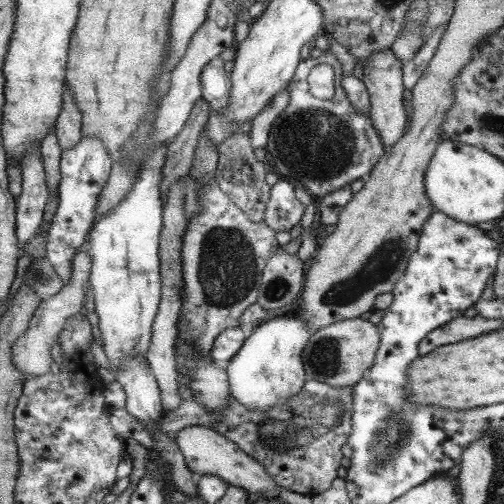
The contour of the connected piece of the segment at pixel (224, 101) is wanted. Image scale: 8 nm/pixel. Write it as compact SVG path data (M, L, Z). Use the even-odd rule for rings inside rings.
M214 57L206 64L201 74L202 99L208 102L211 112L220 112L228 106L230 100L229 72L224 69L225 61Z

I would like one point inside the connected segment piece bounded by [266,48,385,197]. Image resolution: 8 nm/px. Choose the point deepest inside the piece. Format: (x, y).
(322, 145)

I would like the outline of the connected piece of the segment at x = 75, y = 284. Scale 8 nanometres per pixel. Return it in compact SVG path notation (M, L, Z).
M89 236L81 251L73 258L73 276L70 276L70 282L64 285L60 292L50 296L48 300L41 300L41 305L30 319L29 330L13 344L13 356L16 359L18 369L21 369L25 379L28 377L45 375L50 372L52 361L51 348L54 343L61 338L62 330L65 330L66 322L69 322L72 316L76 316L82 309L84 303L84 287L89 284L94 256L91 253L92 245L89 244Z

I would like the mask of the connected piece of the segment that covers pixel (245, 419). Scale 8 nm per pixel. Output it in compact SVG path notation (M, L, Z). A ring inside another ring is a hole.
M307 379L304 390L298 395L292 395L289 403L278 403L270 409L254 410L246 408L241 401L232 394L222 405L221 413L214 415L206 412L206 407L192 398L184 400L176 411L164 414L158 419L158 430L160 432L176 434L179 430L192 425L207 426L214 429L218 434L224 435L228 440L234 442L244 453L261 462L270 473L278 486L298 492L298 494L317 495L320 492L328 491L336 479L336 470L340 468L342 460L342 444L349 442L348 436L352 434L353 423L353 387L332 387L322 381Z

